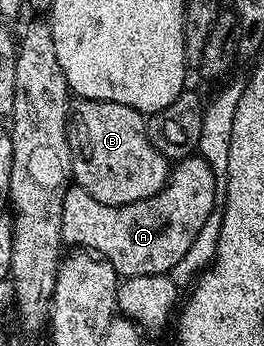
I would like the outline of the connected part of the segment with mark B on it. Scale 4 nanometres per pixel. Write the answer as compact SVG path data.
M74 98L70 101L70 115L66 117L66 137L70 147L70 175L73 183L82 188L96 202L101 204L135 204L144 198L152 198L166 185L166 178L172 168L158 153L156 146L146 133L147 117L127 104L117 104L107 100L84 100Z

